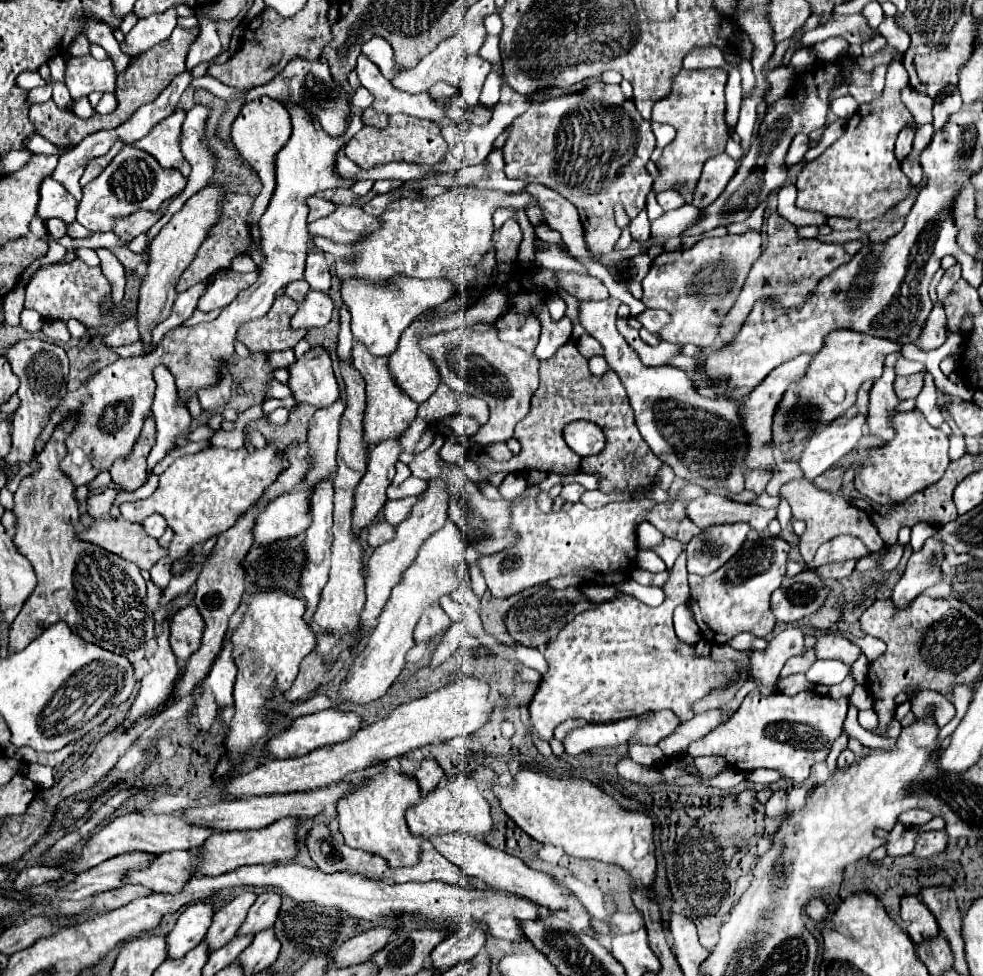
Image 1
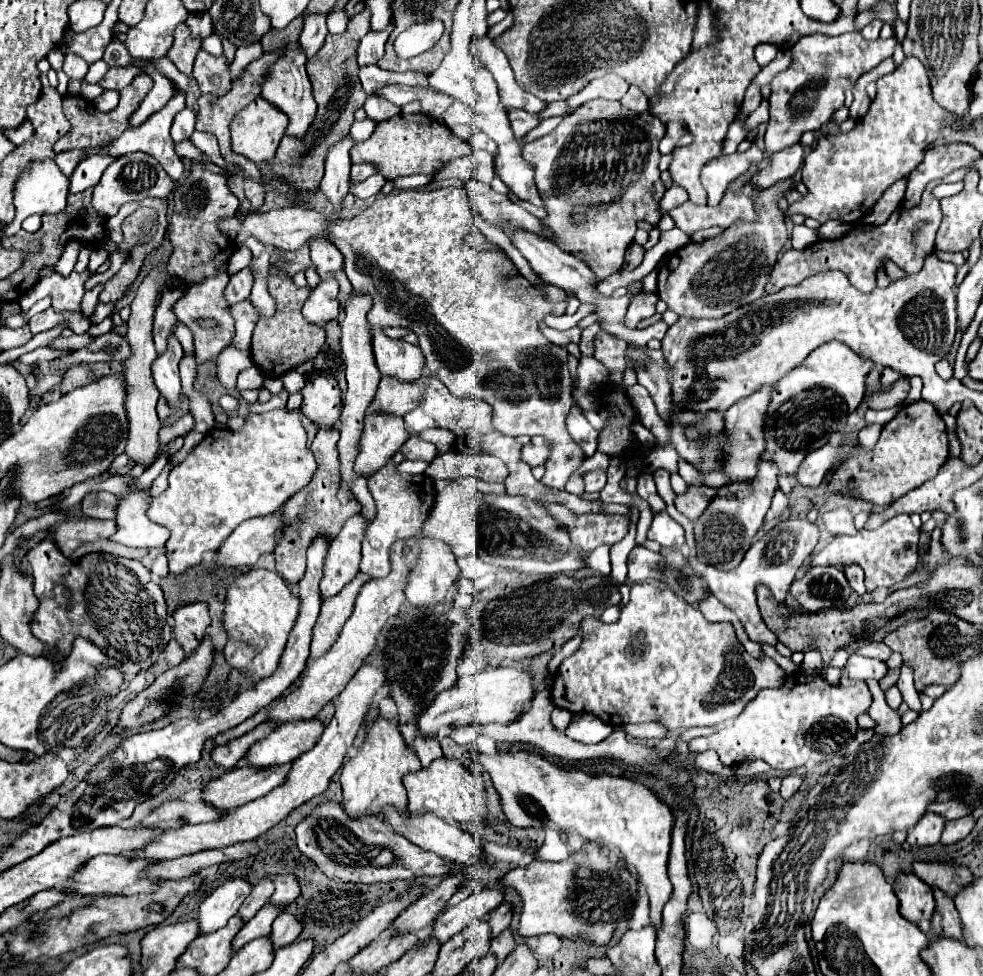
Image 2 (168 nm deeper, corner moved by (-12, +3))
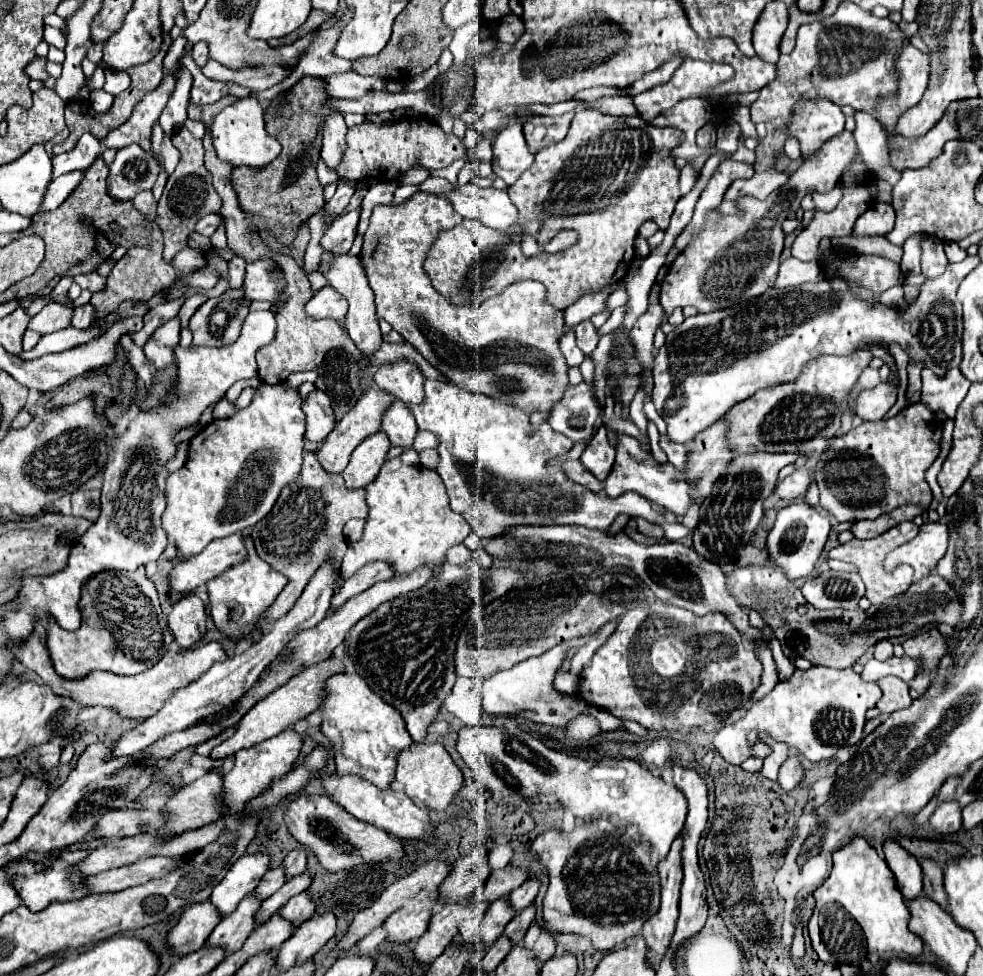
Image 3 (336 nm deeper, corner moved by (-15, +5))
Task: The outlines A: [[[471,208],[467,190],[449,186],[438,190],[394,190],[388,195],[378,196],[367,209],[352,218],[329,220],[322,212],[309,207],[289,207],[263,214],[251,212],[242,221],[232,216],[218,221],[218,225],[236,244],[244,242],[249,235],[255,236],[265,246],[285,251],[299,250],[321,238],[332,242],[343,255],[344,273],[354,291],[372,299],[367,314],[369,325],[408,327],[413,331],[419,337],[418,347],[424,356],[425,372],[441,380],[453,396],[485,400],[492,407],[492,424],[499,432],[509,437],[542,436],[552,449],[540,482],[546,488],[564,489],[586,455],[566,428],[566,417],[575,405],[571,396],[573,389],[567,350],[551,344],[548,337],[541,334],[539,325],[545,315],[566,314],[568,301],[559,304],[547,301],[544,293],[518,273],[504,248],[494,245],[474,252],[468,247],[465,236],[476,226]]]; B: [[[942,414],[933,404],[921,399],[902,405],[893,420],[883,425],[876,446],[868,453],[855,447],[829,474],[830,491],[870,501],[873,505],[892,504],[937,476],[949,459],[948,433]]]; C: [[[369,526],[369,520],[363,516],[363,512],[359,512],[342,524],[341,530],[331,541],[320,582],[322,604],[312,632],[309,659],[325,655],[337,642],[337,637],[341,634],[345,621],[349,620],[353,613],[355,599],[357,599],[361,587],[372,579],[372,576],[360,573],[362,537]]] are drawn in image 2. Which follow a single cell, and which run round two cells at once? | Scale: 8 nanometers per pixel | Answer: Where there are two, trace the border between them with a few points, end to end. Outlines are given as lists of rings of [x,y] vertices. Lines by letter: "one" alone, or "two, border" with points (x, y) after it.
A: one
B: one
C: two, border (359, 573), (336, 594), (322, 599)

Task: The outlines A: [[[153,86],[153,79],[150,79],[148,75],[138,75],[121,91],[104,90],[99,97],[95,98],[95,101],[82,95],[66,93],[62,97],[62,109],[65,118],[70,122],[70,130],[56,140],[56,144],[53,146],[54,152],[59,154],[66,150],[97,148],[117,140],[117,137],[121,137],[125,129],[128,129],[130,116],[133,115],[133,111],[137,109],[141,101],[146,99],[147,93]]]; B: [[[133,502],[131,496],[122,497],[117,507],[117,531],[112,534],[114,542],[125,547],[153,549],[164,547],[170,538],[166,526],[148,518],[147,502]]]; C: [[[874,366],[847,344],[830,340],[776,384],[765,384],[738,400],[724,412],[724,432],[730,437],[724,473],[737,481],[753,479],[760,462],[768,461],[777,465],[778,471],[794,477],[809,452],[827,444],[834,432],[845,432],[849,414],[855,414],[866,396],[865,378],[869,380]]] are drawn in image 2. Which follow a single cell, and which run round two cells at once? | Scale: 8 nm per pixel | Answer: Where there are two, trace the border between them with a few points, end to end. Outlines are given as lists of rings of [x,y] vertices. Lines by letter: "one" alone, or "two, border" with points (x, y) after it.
A: two, border (120, 91), (116, 106), (109, 111), (103, 112), (98, 110), (93, 105), (93, 101)
B: one
C: two, border (775, 384), (763, 418), (765, 445), (760, 456), (762, 460)

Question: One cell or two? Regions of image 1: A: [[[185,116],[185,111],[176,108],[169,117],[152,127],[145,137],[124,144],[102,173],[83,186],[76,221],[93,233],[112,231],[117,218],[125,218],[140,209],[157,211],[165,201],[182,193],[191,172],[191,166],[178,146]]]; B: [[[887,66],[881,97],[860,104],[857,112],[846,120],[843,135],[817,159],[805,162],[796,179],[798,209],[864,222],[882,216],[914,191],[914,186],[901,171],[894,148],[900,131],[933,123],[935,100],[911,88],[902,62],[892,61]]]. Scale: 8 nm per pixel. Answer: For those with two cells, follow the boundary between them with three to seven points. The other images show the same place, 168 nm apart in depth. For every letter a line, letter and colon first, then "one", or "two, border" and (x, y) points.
A: two, border (130, 145), (148, 153), (165, 169), (176, 169), (186, 178)
B: two, border (910, 86), (907, 86), (900, 93), (900, 99), (918, 125)

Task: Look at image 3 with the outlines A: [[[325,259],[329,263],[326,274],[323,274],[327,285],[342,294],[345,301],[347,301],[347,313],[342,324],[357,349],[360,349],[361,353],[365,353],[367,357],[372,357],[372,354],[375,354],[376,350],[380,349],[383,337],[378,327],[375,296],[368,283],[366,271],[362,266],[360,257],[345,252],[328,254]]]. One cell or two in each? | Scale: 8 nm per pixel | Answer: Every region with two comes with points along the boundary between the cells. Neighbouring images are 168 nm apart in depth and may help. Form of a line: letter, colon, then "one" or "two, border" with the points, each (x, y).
A: one

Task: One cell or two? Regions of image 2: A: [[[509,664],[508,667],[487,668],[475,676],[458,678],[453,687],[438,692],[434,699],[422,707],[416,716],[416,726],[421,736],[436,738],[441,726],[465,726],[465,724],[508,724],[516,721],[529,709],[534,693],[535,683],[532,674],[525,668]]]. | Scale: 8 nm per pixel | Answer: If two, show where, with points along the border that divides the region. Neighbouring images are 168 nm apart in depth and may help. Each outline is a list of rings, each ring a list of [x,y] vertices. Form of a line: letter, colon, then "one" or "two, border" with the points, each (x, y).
A: one

